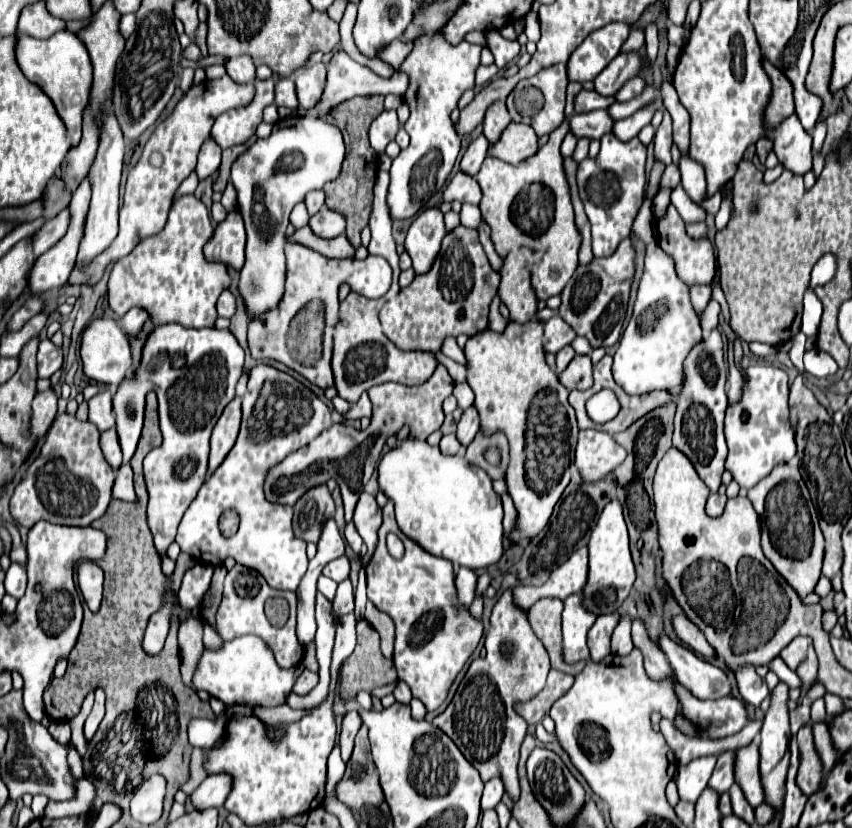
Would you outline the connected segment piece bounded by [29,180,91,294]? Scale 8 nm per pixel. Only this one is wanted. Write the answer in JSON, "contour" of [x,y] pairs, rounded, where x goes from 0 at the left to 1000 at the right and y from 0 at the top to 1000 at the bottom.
{"contour":[[[97,217],[93,222],[93,227],[88,229],[86,234],[86,242],[81,246],[83,251],[83,268],[81,268],[81,275],[79,275],[79,283],[62,297],[58,300],[53,307],[48,307],[43,312],[43,316],[39,319],[39,326],[36,326],[36,336],[34,336],[34,348],[39,350],[39,355],[50,355],[60,348],[72,348],[86,321],[88,321],[88,314],[90,314],[90,302],[93,302],[93,295],[97,290],[97,278],[100,278],[100,261],[102,261],[102,254],[104,254],[104,239],[107,239],[107,225],[104,225],[104,217]]]}

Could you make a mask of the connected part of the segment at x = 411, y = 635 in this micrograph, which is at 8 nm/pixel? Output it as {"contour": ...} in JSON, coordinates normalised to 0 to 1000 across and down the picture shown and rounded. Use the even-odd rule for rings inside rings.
{"contour":[[[454,604],[450,614],[450,635],[445,640],[445,655],[438,674],[431,681],[431,722],[464,751],[464,787],[461,800],[482,836],[494,845],[504,860],[513,857],[525,843],[539,809],[546,804],[555,785],[567,768],[567,754],[548,737],[541,737],[534,720],[532,681],[522,674],[501,669],[487,652],[478,650],[461,621],[461,606]],[[464,643],[475,657],[475,671],[464,676],[452,659],[452,645]]]}

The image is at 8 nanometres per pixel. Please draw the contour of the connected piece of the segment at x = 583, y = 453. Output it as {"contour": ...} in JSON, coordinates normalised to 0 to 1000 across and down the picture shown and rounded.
{"contour":[[[682,519],[675,558],[687,582],[701,582],[734,556],[734,543],[703,519]]]}

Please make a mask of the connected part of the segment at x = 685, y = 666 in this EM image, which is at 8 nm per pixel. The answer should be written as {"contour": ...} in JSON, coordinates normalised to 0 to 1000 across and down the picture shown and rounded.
{"contour":[[[781,766],[773,768],[771,780],[776,780],[776,785],[781,787],[795,824],[802,826],[811,838],[816,838],[823,845],[827,843],[842,845],[856,841],[858,826],[853,814],[846,807],[818,795],[811,785],[790,775]]]}

